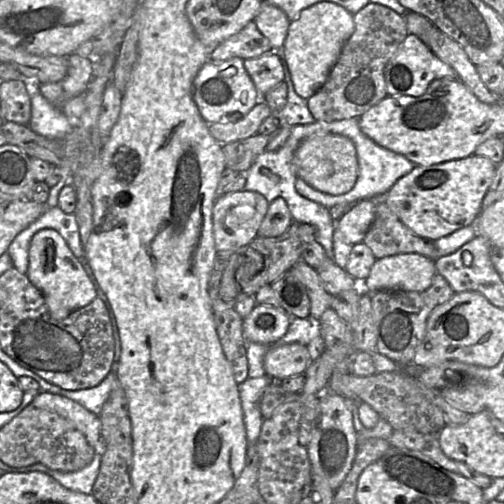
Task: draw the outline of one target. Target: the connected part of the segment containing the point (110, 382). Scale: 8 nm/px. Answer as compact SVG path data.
M111 370L111 372L104 378L102 382L100 382L98 385L92 388L79 389L79 390L65 389L64 391L62 391L61 394L54 391L44 391L39 388L37 390L24 391L23 399L25 398L27 393L32 393L34 391L37 392L38 394L43 392L58 394L79 403L90 412L97 414L99 416L104 403L110 396L112 390L116 387L119 387L118 380L115 375L115 372L112 372Z

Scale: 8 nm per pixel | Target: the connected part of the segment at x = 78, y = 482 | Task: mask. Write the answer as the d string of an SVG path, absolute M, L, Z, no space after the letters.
M97 451L92 461L86 467L74 472L51 470L43 464L33 464L14 470L15 472L43 472L53 477L67 489L85 494L91 494L94 482L99 473L101 458L104 452L105 451Z

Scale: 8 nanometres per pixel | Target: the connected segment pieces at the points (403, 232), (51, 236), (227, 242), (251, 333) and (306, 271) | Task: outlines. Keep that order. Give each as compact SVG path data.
M384 202L375 207L373 223L362 243L371 249L376 259L410 253L433 261L440 258L435 241L416 235Z
M49 228L38 231L31 239L28 258L26 275L43 294L53 318L65 319L73 311L88 305L97 298L94 282L80 259L73 254L65 239L56 230Z
M243 190L217 197L212 211L213 235L217 253L237 251L257 238L269 204L270 202L262 194L254 191Z
M256 305L251 313L243 319L243 335L245 339L247 340L248 343L259 343L259 344L264 344L264 345L272 345L278 340L280 340L288 331L288 328L292 322L292 318L297 318L297 317L292 317L290 314L288 314L282 307L273 307L273 306L266 306L266 305Z
M300 259L290 270L302 282L310 299L310 317L321 320L323 313L331 308L332 296L325 290L318 271Z

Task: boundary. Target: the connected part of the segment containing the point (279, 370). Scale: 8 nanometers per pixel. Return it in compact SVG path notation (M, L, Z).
M300 343L271 347L264 359L266 375L282 381L303 375L312 362L307 345Z

